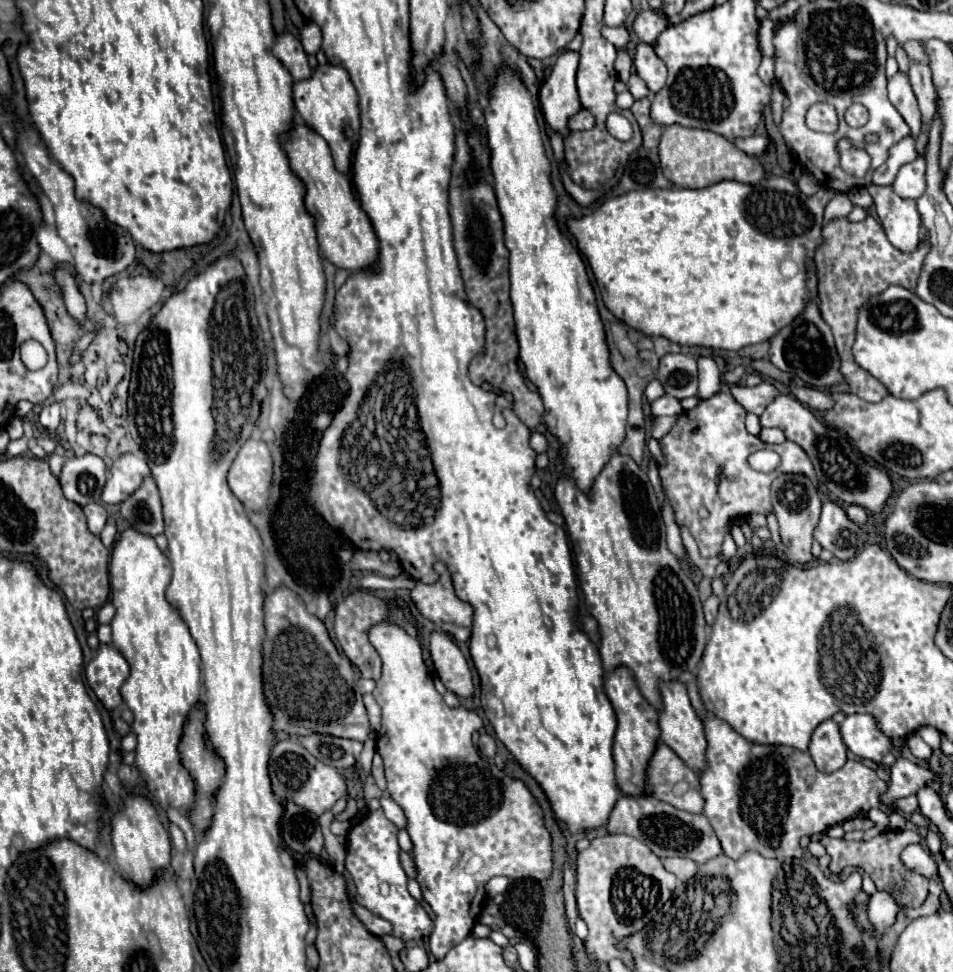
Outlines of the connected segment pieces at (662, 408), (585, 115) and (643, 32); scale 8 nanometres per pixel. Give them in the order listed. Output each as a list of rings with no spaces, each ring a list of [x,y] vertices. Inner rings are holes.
[[[662,395],[660,399],[656,399],[652,403],[652,415],[656,415],[656,417],[660,417],[660,415],[672,417],[672,415],[682,415],[682,413],[684,413],[684,409],[680,405],[680,399],[672,399],[672,395]]]
[[[582,109],[580,113],[576,113],[576,115],[568,121],[568,127],[570,127],[572,131],[584,131],[584,129],[592,129],[594,123],[596,123],[594,115],[592,115],[590,111]]]
[[[642,11],[634,21],[634,33],[640,37],[642,43],[648,45],[656,45],[656,39],[660,31],[664,31],[664,27],[668,27],[666,17],[662,19],[662,15],[656,11]]]

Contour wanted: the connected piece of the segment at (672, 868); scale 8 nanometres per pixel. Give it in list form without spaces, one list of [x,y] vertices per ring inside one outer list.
[[[668,857],[664,859],[664,869],[674,873],[680,881],[688,881],[696,875],[696,863],[692,859],[684,859],[684,857]]]

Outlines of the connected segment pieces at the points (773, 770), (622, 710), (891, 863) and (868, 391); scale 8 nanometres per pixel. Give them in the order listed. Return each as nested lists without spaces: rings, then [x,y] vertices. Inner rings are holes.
[[[706,713],[706,719],[702,723],[708,741],[706,769],[700,773],[700,793],[706,799],[704,815],[716,831],[722,843],[722,851],[732,859],[742,857],[750,849],[772,859],[800,859],[804,855],[798,843],[800,837],[808,833],[824,833],[830,827],[852,819],[856,813],[870,811],[874,807],[888,813],[888,807],[880,803],[880,795],[884,793],[884,787],[888,787],[888,783],[882,781],[870,767],[866,767],[860,761],[846,761],[842,769],[834,773],[822,773],[816,769],[810,753],[796,751],[784,745],[752,743],[712,713]]]
[[[616,667],[614,671],[606,673],[604,677],[604,693],[610,699],[616,717],[618,717],[618,727],[614,735],[614,765],[616,765],[616,781],[618,787],[622,789],[624,795],[640,795],[646,789],[646,765],[648,759],[652,757],[652,751],[656,749],[656,741],[660,735],[658,729],[658,713],[656,709],[640,695],[638,685],[634,681],[634,675],[628,667]]]
[[[904,829],[904,831],[886,831],[876,835],[870,841],[846,841],[846,839],[830,839],[830,837],[822,837],[822,845],[826,847],[826,853],[832,857],[830,863],[830,871],[834,875],[838,875],[846,865],[856,865],[860,869],[864,869],[876,883],[878,889],[894,893],[894,897],[898,899],[900,905],[908,905],[908,907],[920,907],[928,895],[928,879],[906,869],[904,863],[900,861],[900,853],[904,847],[912,845],[912,843],[920,843],[920,835],[912,829]]]
[[[846,217],[832,219],[826,223],[822,233],[824,233],[824,243],[818,247],[814,255],[816,277],[818,277],[818,297],[822,297],[822,305],[834,305],[834,307],[820,307],[820,309],[824,319],[832,321],[828,325],[834,333],[836,349],[842,359],[840,369],[854,395],[872,403],[882,401],[888,395],[888,389],[868,371],[864,371],[854,361],[854,355],[852,355],[852,343],[856,339],[856,311],[872,295],[880,295],[880,291],[886,291],[890,285],[900,285],[908,291],[916,289],[920,267],[924,263],[924,257],[928,255],[928,235],[922,237],[916,251],[902,253],[882,235],[882,225],[874,217],[866,217],[860,223],[852,223]]]

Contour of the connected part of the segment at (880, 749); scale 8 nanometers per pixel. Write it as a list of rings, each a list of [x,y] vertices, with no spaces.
[[[848,715],[840,725],[840,733],[846,747],[862,759],[880,763],[882,757],[894,749],[892,739],[880,731],[872,715]]]

